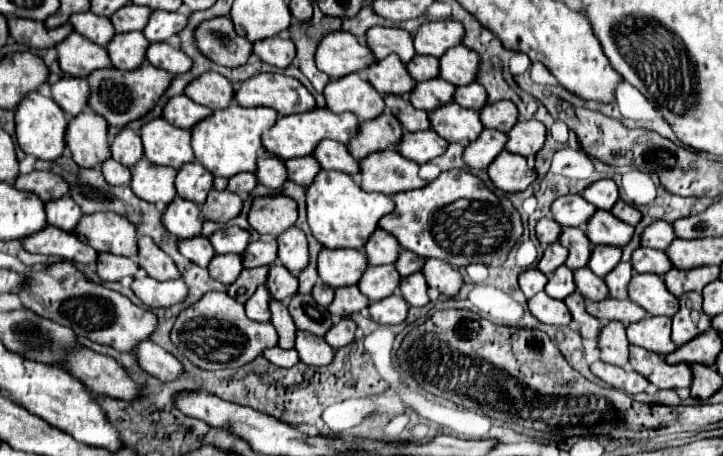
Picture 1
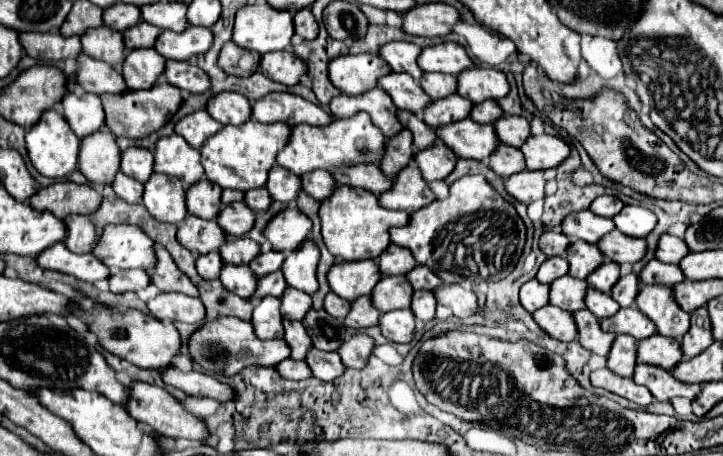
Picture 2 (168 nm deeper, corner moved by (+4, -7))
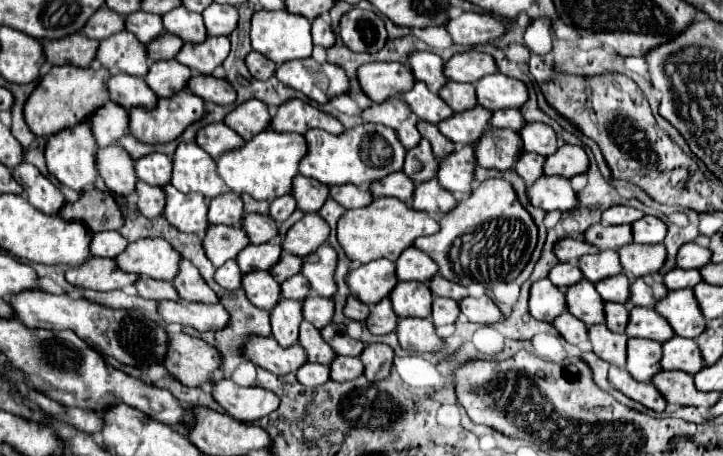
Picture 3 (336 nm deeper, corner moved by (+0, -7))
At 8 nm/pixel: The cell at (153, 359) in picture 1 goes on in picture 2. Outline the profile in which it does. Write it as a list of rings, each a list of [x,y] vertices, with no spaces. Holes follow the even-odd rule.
[[[168,367],[166,371],[162,371],[162,379],[164,379],[164,383],[182,389],[188,395],[210,397],[210,399],[216,399],[216,401],[222,401],[222,403],[232,401],[234,395],[236,395],[232,387],[228,387],[226,383],[218,381],[216,377],[206,375],[206,373],[200,373],[200,371],[182,373],[176,367]]]

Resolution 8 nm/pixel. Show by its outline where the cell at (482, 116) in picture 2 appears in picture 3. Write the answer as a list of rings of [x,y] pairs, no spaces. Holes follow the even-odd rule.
[[[500,109],[500,111],[492,113],[490,125],[492,127],[504,127],[504,129],[520,131],[520,127],[524,125],[524,119],[522,119],[520,109]]]

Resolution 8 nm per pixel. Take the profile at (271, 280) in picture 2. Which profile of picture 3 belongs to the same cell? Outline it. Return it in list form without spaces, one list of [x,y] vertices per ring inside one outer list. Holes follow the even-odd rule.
[[[298,273],[298,275],[292,275],[288,277],[284,283],[280,283],[280,289],[282,289],[282,297],[284,299],[296,299],[296,301],[302,301],[310,295],[308,291],[308,281]]]

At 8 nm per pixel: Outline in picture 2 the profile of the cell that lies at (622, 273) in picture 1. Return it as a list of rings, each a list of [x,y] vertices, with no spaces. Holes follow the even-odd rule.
[[[628,273],[618,279],[618,283],[612,287],[612,297],[620,303],[620,307],[630,307],[640,291],[640,279],[636,273]]]

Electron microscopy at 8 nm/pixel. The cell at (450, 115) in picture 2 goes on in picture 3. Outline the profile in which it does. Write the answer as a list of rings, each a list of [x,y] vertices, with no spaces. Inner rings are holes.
[[[476,105],[474,109],[462,111],[462,113],[454,113],[452,117],[440,121],[438,129],[442,135],[446,135],[452,141],[458,143],[476,143],[476,139],[484,133],[484,129],[488,127],[488,119],[492,117],[492,111]]]

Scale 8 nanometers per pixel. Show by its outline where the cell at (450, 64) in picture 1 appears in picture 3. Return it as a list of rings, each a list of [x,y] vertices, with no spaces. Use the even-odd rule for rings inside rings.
[[[502,73],[484,75],[476,81],[478,103],[490,111],[522,107],[528,99],[528,89],[522,81],[506,77]]]

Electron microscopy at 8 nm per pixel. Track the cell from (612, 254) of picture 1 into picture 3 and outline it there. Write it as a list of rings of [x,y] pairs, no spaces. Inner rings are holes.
[[[624,273],[612,275],[610,279],[602,279],[596,283],[596,291],[604,301],[616,301],[616,303],[626,303],[628,301],[628,277]]]

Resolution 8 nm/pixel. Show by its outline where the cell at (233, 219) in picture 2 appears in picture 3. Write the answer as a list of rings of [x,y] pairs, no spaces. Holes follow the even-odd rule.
[[[246,213],[242,217],[242,229],[246,231],[250,243],[254,245],[266,243],[278,233],[276,221],[268,215],[258,215],[258,213]]]

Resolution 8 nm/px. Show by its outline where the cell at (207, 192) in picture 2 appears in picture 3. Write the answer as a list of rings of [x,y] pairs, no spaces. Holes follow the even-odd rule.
[[[230,191],[210,199],[210,205],[208,205],[210,223],[240,227],[242,217],[244,217],[244,209],[242,209],[242,199],[238,193]]]

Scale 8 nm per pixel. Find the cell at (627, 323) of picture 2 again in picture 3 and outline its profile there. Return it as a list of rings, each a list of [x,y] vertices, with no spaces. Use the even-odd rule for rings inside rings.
[[[632,307],[628,325],[624,331],[628,337],[644,337],[644,339],[654,339],[654,341],[664,341],[674,335],[672,327],[668,321],[658,315],[654,309],[648,307]]]

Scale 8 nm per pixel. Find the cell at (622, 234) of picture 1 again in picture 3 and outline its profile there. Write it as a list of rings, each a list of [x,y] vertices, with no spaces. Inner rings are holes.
[[[628,243],[626,247],[618,249],[622,269],[632,273],[634,277],[642,277],[648,273],[656,273],[666,259],[666,247],[662,243],[656,245],[640,245]]]

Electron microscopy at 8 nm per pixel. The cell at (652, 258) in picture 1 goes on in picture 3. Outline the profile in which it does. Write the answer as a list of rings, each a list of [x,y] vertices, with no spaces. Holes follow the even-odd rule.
[[[672,269],[662,277],[664,285],[668,289],[682,289],[682,287],[694,287],[700,281],[700,273],[692,269]]]

